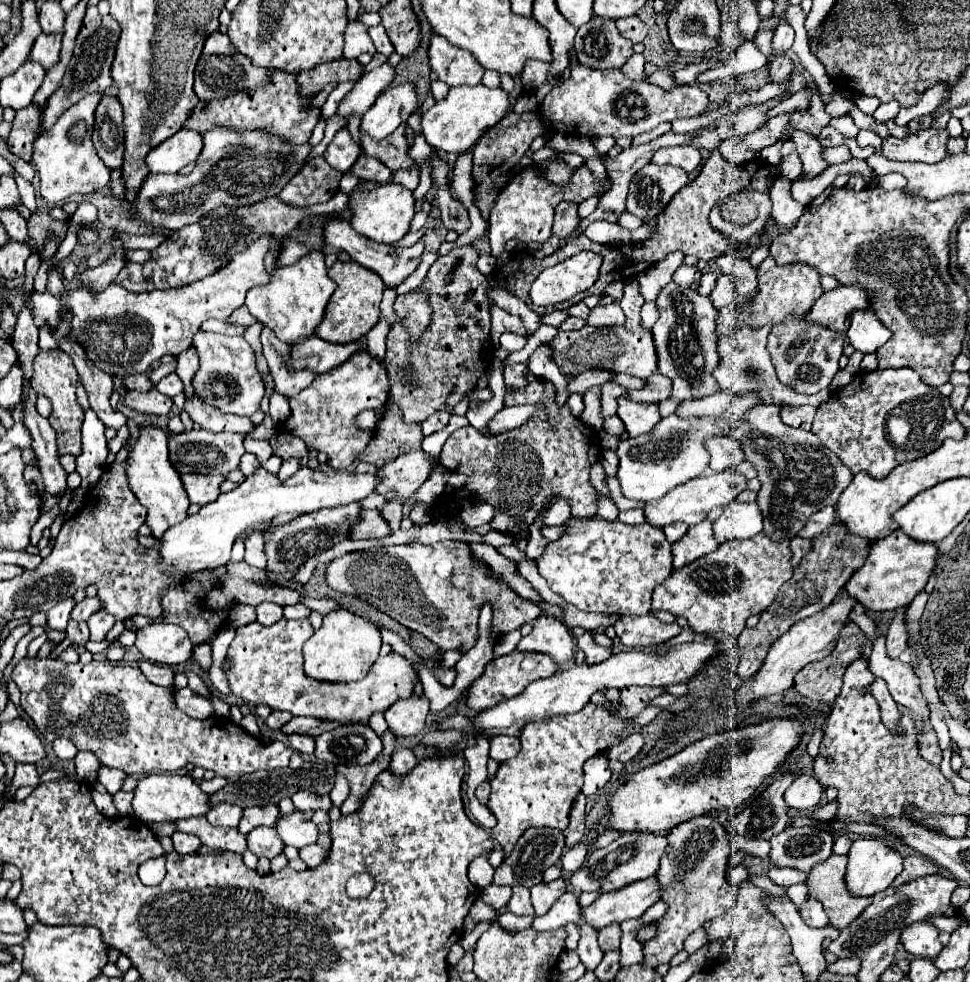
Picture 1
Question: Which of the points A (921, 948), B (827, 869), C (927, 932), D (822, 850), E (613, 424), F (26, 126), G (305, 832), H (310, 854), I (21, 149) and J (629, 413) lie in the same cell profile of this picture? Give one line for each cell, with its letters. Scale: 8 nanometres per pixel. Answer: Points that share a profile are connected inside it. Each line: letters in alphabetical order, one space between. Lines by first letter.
A C
B
D
E
F I
G
H
J

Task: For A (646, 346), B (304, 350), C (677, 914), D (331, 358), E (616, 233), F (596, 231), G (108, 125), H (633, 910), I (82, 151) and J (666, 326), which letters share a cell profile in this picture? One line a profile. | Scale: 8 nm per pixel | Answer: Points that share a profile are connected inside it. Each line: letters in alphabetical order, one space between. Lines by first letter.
A
B D
C
E F
G
H
I
J

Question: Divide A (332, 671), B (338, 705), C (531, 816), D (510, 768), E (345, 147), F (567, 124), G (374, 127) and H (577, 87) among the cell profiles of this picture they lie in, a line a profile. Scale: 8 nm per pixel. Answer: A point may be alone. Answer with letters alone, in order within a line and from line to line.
A
B
C D
E
F H
G

